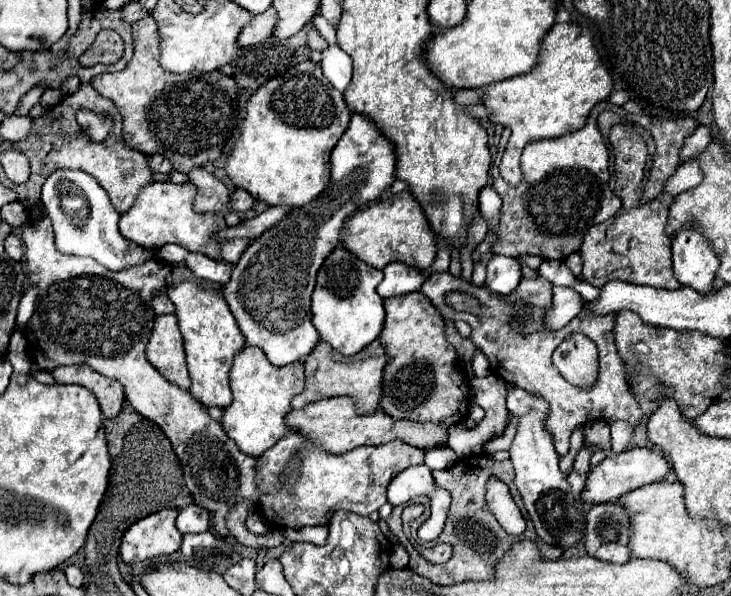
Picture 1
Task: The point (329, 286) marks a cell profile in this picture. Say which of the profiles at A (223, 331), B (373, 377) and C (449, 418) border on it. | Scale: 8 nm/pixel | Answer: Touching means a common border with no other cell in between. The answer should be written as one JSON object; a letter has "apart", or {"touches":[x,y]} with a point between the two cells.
{"A":"apart","B":{"touches":[343,354]},"C":{"touches":[384,319]}}

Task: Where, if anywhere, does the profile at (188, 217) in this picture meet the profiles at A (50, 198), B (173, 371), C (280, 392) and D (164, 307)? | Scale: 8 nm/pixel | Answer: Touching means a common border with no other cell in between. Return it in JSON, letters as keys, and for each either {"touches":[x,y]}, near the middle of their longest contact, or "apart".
{"A":{"touches":[135,242]},"B":"apart","C":"apart","D":"apart"}

